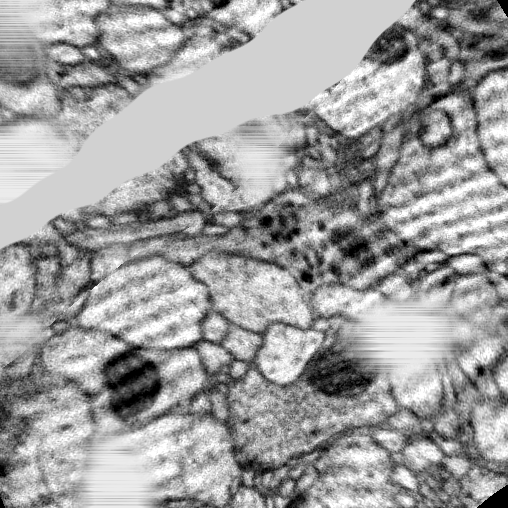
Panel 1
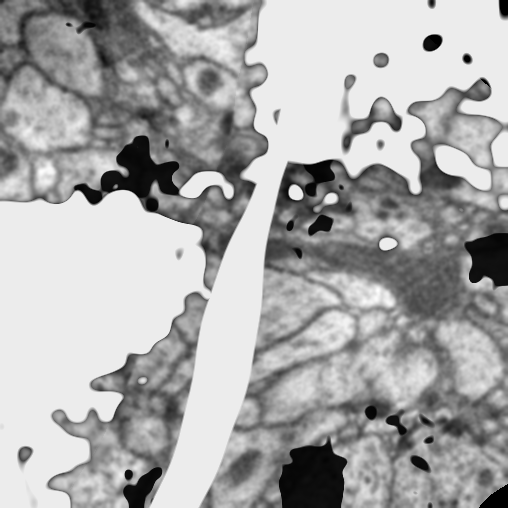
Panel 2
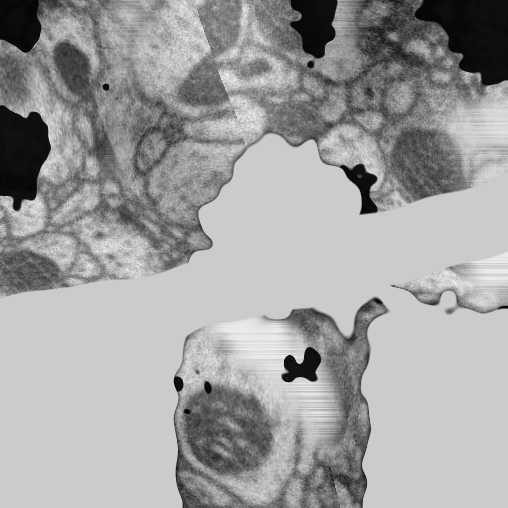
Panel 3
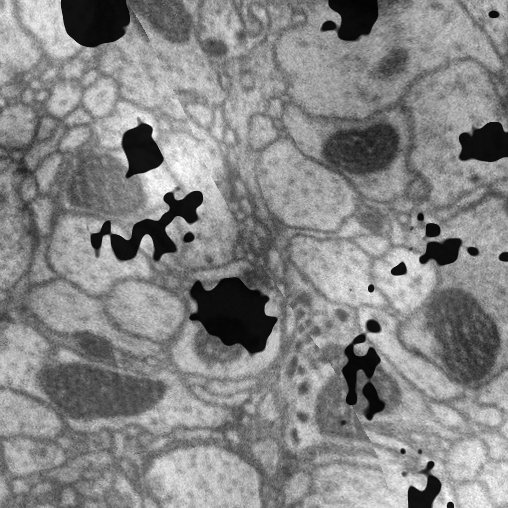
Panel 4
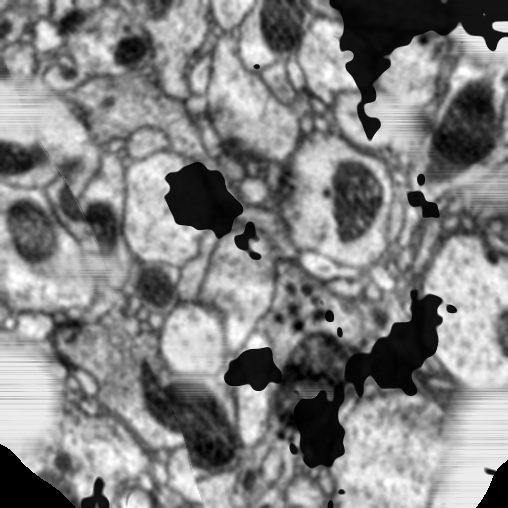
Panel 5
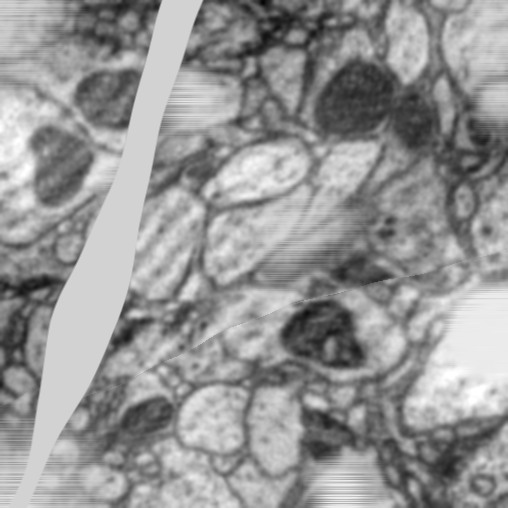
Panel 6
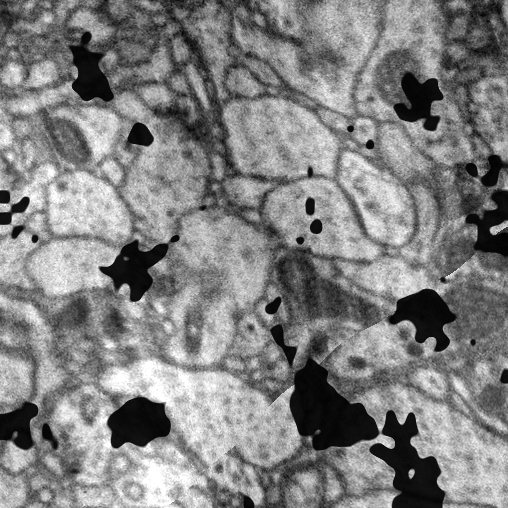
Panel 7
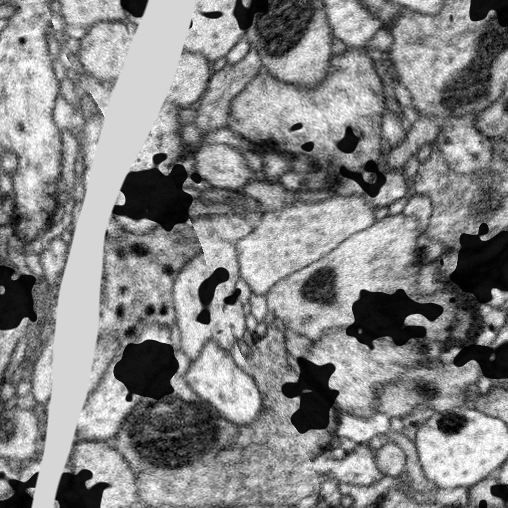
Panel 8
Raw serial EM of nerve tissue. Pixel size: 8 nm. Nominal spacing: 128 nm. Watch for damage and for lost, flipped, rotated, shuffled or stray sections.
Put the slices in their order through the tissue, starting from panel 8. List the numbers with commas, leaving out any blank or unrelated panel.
8, 1, 4, 5, 3, 6, 7, 2

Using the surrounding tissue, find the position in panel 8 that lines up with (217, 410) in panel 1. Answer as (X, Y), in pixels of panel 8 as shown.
(281, 351)

